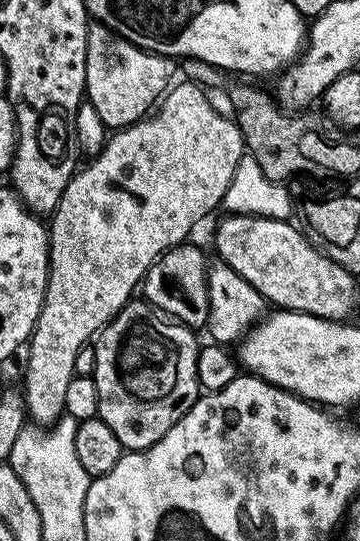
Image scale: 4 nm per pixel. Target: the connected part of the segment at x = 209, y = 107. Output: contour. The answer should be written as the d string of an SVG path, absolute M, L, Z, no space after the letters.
M183 80L172 85L165 97L158 103L157 109L142 122L134 122L131 126L124 126L123 129L114 131L108 137L103 150L93 159L86 163L87 167L80 169L69 180L61 200L57 204L54 214L49 218L49 233L51 235L51 247L49 248L49 268L47 269L47 287L45 288L45 300L39 313L39 319L35 325L29 339L27 350L27 367L23 370L23 405L27 407L27 412L32 423L44 428L52 422L59 421L65 414L65 392L69 389L69 380L77 377L75 365L77 364L77 352L81 352L83 346L88 345L98 335L99 331L132 301L134 292L142 283L147 270L158 259L159 255L188 241L187 233L202 220L206 214L211 214L216 209L220 209L225 192L233 180L233 172L237 172L237 164L243 159L245 147L243 145L243 133L239 130L239 124L234 117L219 114L219 110L207 99L208 91L204 87L191 80Z

